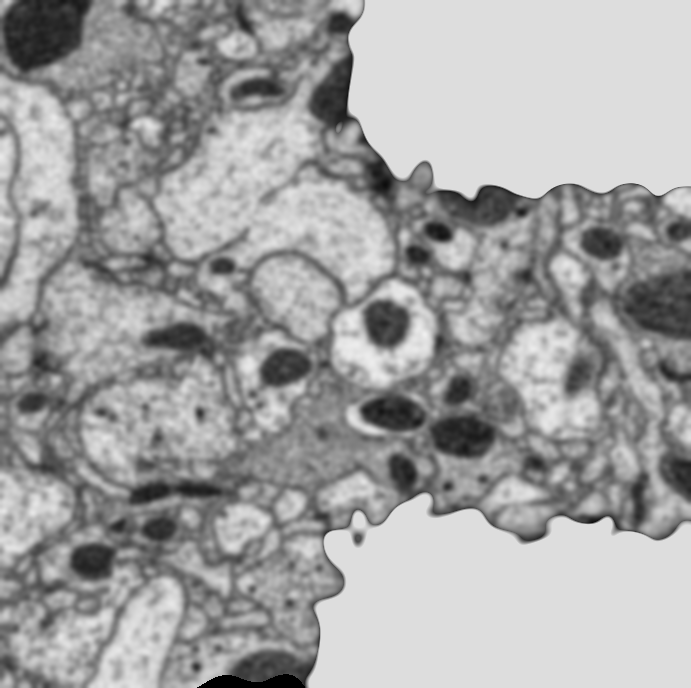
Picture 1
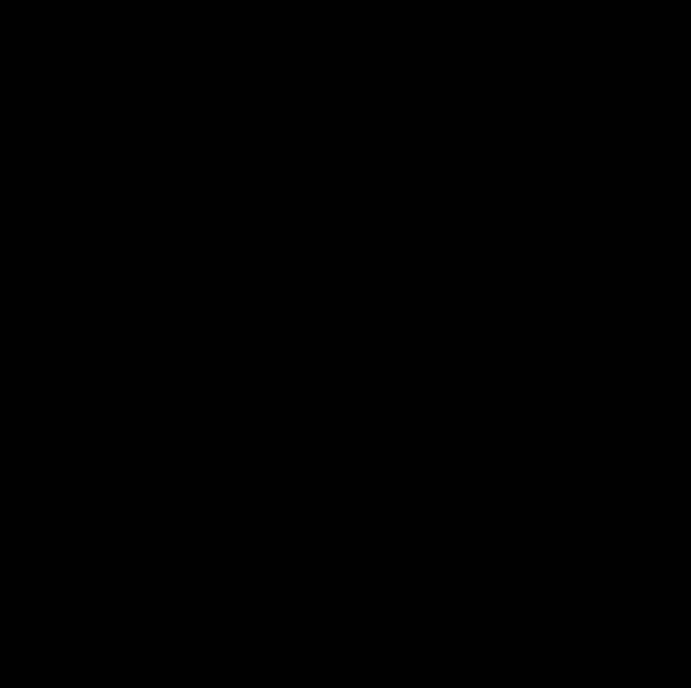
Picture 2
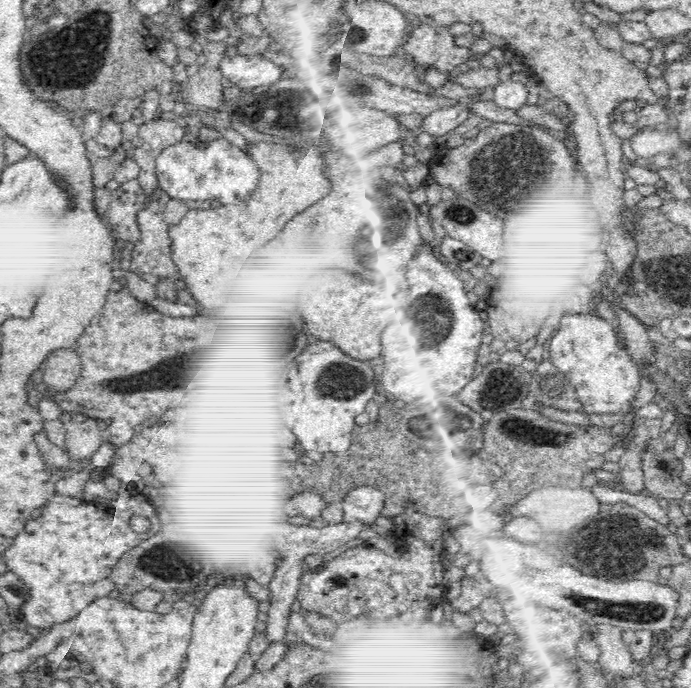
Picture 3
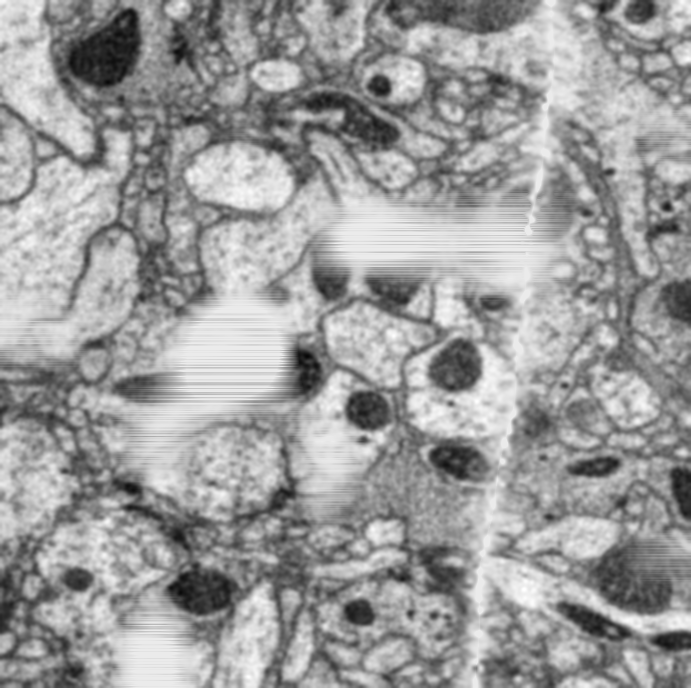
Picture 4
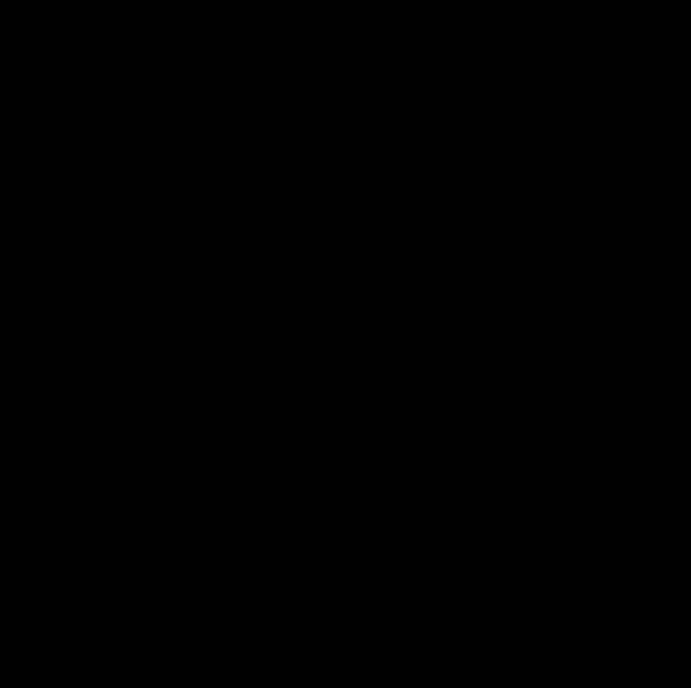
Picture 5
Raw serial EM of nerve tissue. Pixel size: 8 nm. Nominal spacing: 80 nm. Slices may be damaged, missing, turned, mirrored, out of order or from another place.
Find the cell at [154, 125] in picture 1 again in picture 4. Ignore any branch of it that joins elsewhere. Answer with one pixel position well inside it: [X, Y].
[246, 176]

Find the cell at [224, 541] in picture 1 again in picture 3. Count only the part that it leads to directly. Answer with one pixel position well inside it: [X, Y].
[293, 540]

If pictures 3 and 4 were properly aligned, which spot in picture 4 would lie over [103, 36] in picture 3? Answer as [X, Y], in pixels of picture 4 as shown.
[129, 36]

